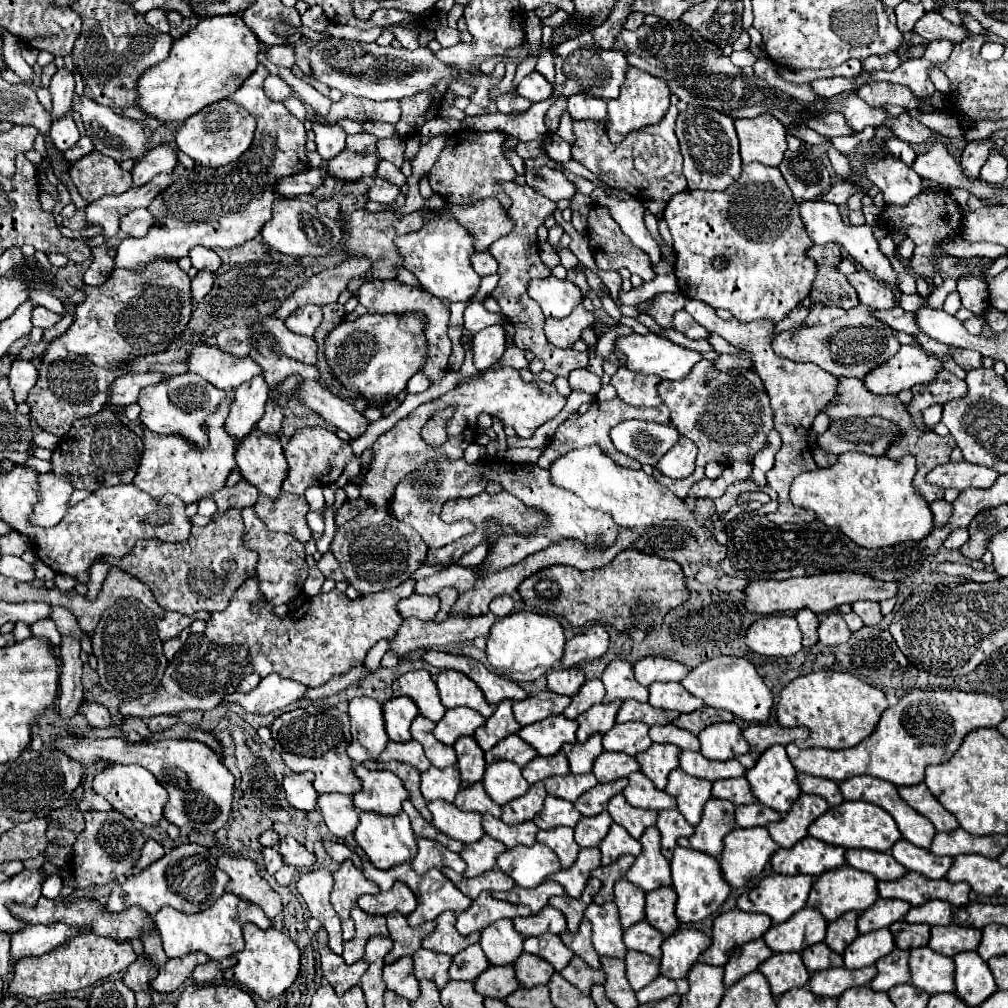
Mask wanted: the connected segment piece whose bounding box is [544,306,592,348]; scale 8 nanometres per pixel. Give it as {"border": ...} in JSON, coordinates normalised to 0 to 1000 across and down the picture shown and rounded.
{"border":[[[573,304],[562,315],[542,315],[540,331],[546,337],[546,341],[556,345],[565,345],[575,335],[575,329],[581,323],[585,323],[585,319],[587,319],[585,310]]]}

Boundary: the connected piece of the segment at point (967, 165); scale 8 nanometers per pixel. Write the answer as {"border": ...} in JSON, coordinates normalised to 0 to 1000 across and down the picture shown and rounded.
{"border":[[[986,137],[972,139],[972,141],[960,141],[960,145],[954,151],[954,165],[962,177],[968,177],[972,173],[972,167],[980,159],[984,147],[986,147]]]}

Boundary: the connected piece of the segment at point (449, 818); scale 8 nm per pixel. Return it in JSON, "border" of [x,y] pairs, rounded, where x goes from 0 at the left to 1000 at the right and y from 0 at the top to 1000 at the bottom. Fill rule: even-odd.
{"border":[[[438,794],[425,796],[425,804],[431,810],[431,819],[438,827],[442,827],[450,833],[456,833],[460,837],[468,837],[480,829],[478,808],[458,806],[450,798],[438,796]]]}

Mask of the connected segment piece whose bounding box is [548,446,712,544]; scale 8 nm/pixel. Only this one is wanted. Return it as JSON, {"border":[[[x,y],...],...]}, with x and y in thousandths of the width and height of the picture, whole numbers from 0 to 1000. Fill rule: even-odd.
{"border":[[[593,442],[569,444],[569,446],[558,450],[554,456],[550,456],[550,460],[546,460],[544,468],[546,468],[546,478],[550,482],[563,484],[571,492],[575,492],[585,504],[605,510],[613,522],[631,524],[631,522],[649,522],[659,516],[673,516],[675,520],[679,520],[683,524],[683,528],[694,540],[698,536],[706,534],[702,524],[688,522],[687,508],[679,500],[679,496],[671,494],[665,486],[661,486],[657,480],[653,480],[639,466],[625,466],[625,464],[611,460]]]}

